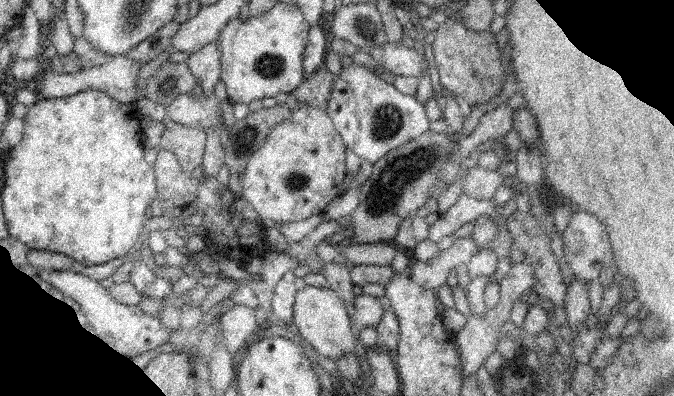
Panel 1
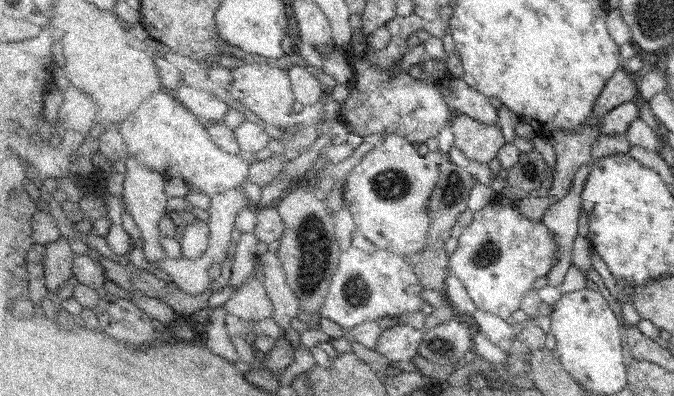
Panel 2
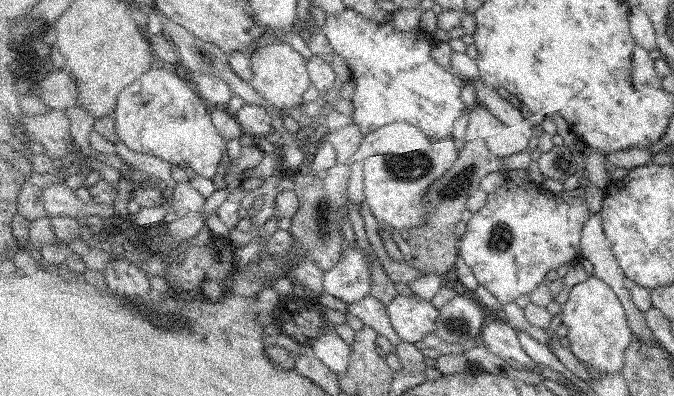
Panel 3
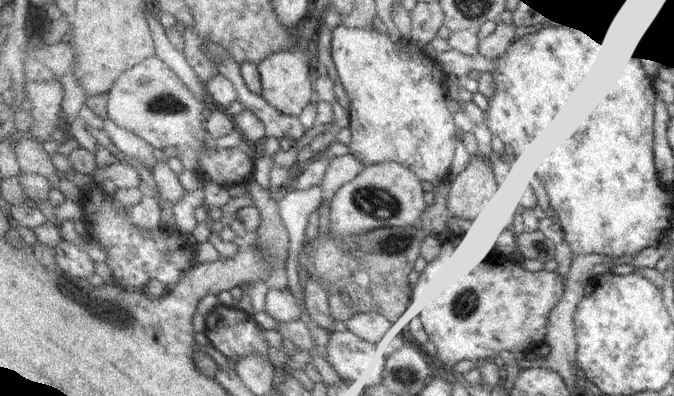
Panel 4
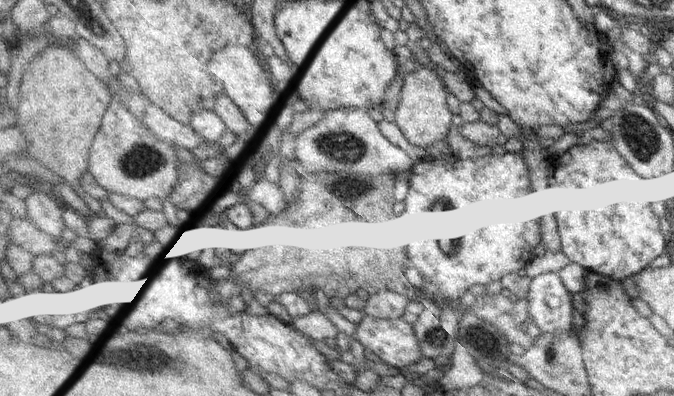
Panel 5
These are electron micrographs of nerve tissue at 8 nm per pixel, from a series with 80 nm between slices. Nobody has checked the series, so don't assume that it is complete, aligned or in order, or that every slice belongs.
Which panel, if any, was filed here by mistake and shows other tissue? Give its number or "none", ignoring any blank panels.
none

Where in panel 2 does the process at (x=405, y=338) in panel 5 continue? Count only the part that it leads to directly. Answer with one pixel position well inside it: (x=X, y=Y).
(x=401, y=343)

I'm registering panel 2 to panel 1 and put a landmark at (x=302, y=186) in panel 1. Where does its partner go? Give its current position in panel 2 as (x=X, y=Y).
(x=379, y=186)

